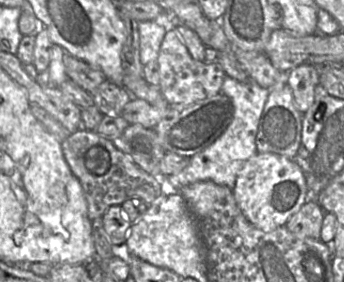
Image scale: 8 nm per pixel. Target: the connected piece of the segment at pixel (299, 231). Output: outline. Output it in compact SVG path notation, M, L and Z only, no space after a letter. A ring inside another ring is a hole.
M307 201L296 213L290 216L285 227L298 237L318 240L325 213L318 202Z

